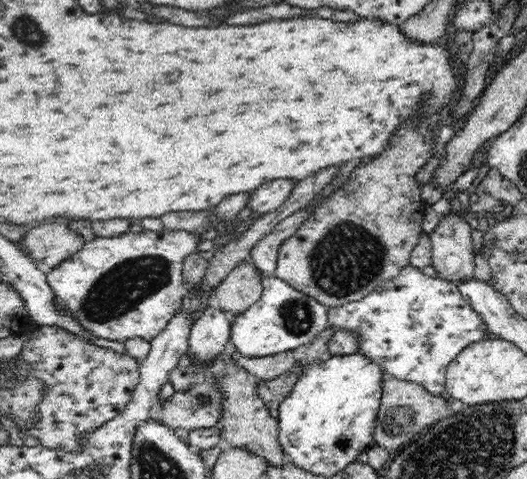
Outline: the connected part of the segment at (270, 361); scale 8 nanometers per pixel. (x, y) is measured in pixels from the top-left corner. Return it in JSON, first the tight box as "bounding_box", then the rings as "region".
{"bounding_box":[232,350,296,380],"region":[[[289,350],[280,355],[247,358],[239,351],[232,354],[232,360],[243,367],[254,380],[273,380],[290,372],[296,366],[293,351]]]}

